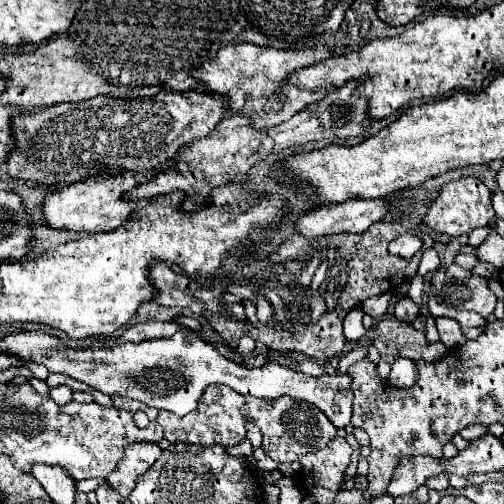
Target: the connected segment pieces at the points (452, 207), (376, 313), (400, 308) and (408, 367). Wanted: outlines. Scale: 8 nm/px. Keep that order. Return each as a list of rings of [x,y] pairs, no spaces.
[[[475,176],[451,180],[445,184],[439,194],[433,198],[433,202],[427,206],[427,214],[423,218],[425,226],[437,232],[445,232],[449,236],[461,236],[463,228],[477,228],[489,224],[489,220],[495,220],[495,212],[491,206],[491,192],[489,188]]]
[[[390,292],[381,294],[379,296],[373,296],[369,300],[365,300],[365,304],[361,306],[365,314],[373,316],[373,318],[383,318],[387,314],[387,309],[391,301],[392,295]]]
[[[409,296],[399,298],[397,300],[397,306],[395,306],[395,316],[401,322],[413,322],[419,316],[419,307]]]
[[[397,358],[391,366],[391,374],[389,374],[389,384],[395,388],[411,388],[417,380],[417,366],[413,360],[407,358]]]

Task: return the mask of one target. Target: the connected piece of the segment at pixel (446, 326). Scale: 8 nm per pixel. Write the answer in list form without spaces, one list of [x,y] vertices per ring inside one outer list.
[[[435,318],[435,326],[437,326],[437,332],[441,336],[441,342],[447,348],[455,348],[455,346],[465,344],[465,336],[461,334],[461,328],[459,328],[457,320],[453,320],[453,318]]]

